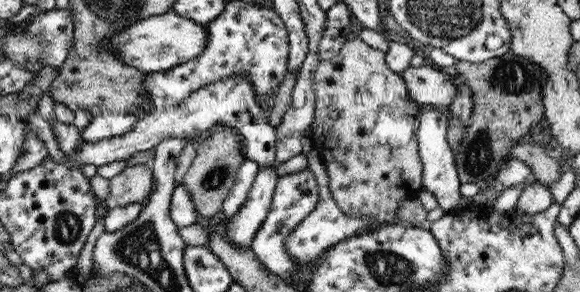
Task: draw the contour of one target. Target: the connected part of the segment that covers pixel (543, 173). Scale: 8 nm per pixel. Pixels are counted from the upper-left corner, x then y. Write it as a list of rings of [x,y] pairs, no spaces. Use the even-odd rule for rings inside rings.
[[[524,142],[521,147],[513,146],[509,154],[512,158],[520,159],[530,165],[536,182],[548,187],[558,181],[564,171],[563,163],[548,156],[541,146],[533,146]]]

